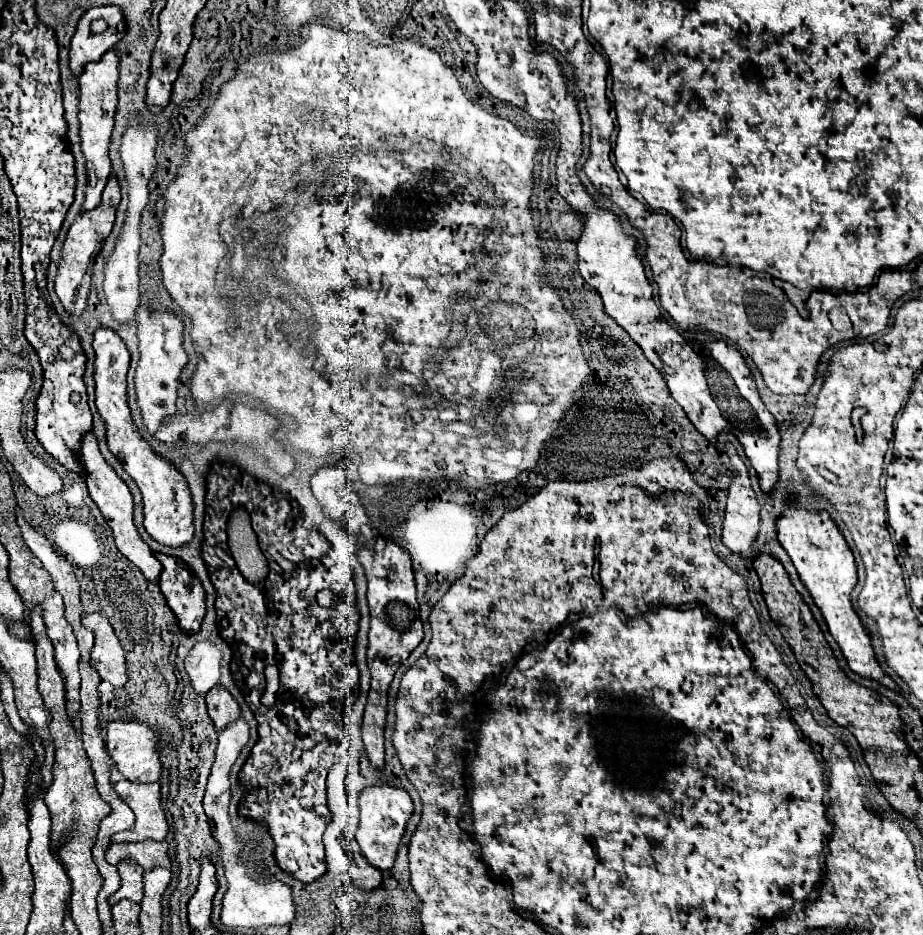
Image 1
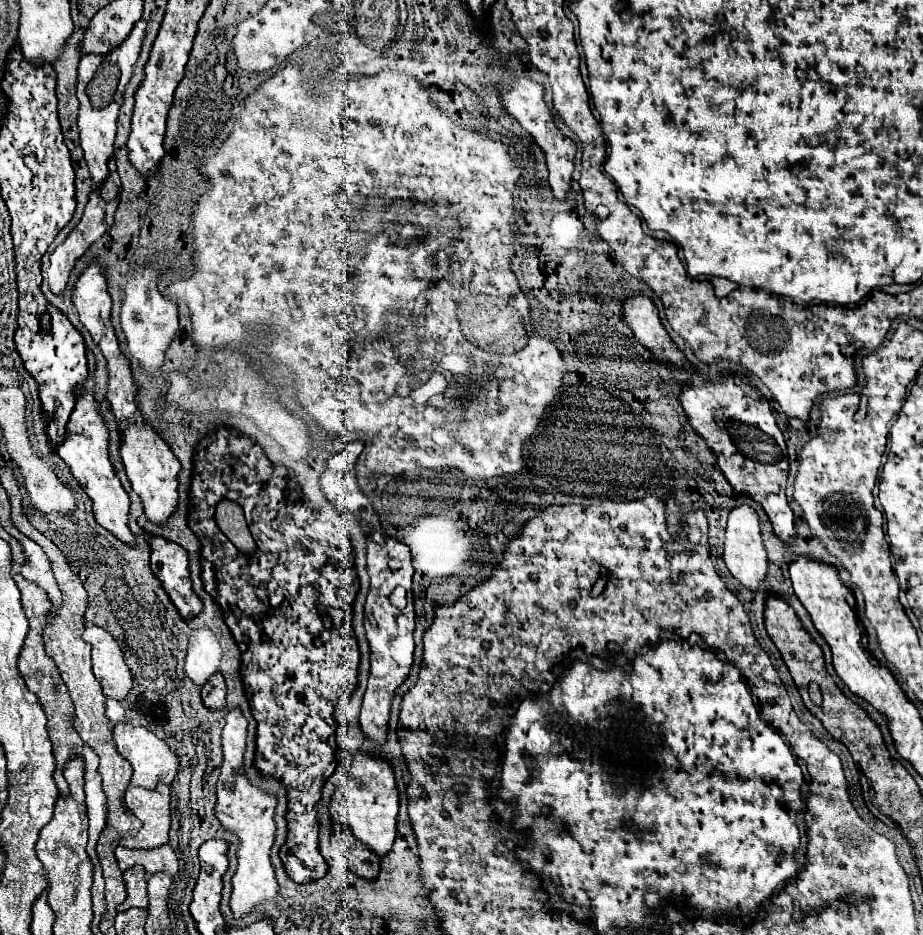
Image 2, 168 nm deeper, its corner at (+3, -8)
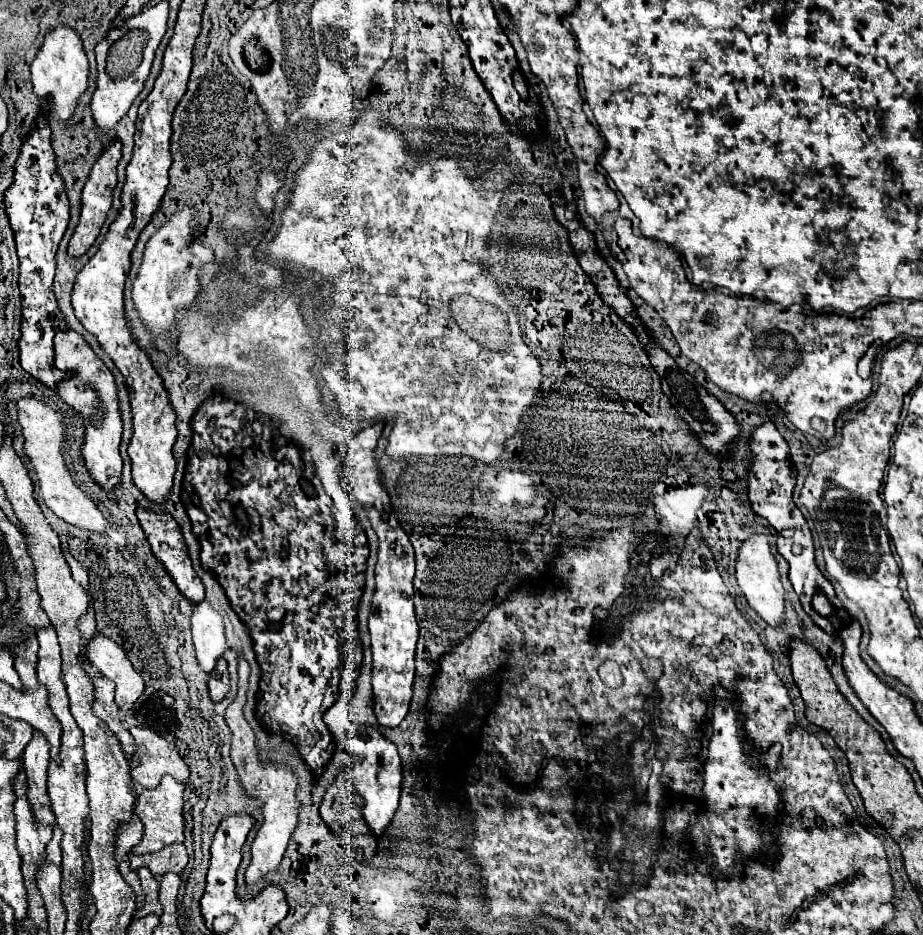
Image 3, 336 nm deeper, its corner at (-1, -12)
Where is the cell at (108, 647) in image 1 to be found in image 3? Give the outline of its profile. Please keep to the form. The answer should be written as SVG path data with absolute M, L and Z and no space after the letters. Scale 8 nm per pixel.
M97 634L89 644L87 644L87 658L89 662L99 668L99 672L115 682L115 702L121 710L129 710L135 700L143 694L145 684L139 672L133 668L129 662L127 654L123 652L121 646L117 646L113 640L107 636Z

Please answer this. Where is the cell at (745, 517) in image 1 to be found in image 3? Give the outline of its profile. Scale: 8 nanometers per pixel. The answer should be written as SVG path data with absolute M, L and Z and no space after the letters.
M755 534L743 542L737 556L737 582L747 598L751 610L755 610L769 626L781 626L785 622L785 590L779 580L777 562L771 554L767 536Z

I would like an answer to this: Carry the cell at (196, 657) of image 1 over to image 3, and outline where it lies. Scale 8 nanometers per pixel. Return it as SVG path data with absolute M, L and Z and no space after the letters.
M207 600L193 606L191 632L199 666L205 672L211 672L217 664L217 658L225 650L225 634L221 614L213 610L213 606Z

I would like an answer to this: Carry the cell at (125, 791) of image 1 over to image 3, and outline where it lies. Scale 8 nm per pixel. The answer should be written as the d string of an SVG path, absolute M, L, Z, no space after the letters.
M165 776L157 788L153 790L143 790L139 794L139 802L135 808L135 814L141 818L143 826L145 826L145 836L143 840L133 846L135 854L149 854L149 852L157 852L167 844L175 844L175 842L183 842L183 828L185 828L185 820L183 820L183 792L185 792L185 784L177 782L171 776Z

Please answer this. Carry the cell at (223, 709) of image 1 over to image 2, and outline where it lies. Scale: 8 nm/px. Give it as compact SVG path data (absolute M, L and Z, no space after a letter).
M217 672L203 688L201 688L201 698L203 698L203 704L205 708L209 710L223 710L227 700L227 686L225 686L225 680L223 676Z

